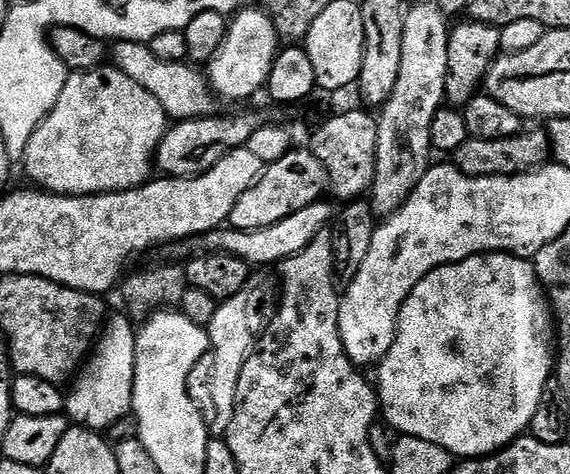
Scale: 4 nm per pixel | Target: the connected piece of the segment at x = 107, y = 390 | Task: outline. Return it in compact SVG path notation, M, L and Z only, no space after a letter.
M123 318L105 322L88 358L67 388L66 414L77 427L104 433L118 420L129 418L134 397L137 328L131 318Z

